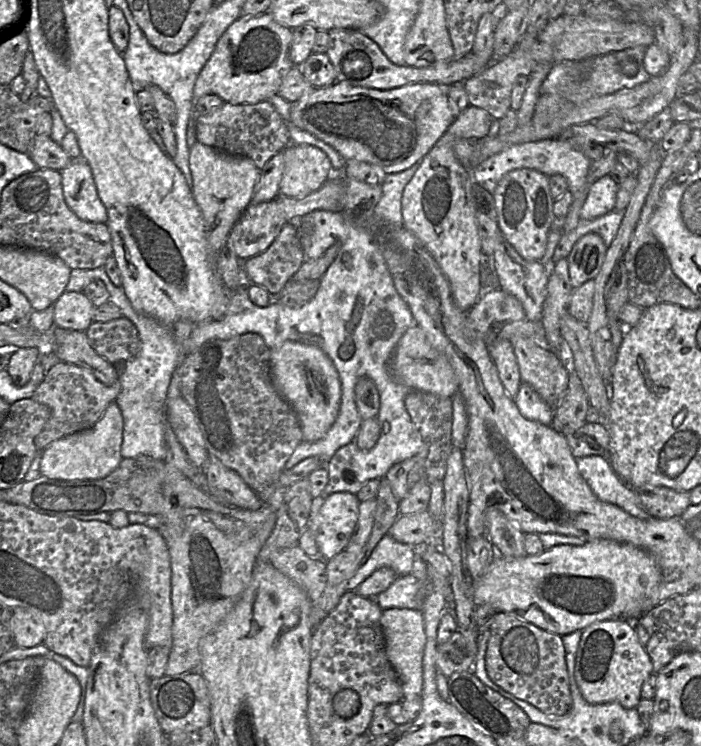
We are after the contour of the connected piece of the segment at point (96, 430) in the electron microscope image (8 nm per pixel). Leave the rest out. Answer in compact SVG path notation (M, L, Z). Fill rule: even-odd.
M111 403L91 428L52 442L41 453L40 474L52 480L98 480L114 471L121 460L123 416L118 404Z

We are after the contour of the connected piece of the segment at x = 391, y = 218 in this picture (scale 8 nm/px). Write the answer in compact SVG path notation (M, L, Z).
M420 162L397 173L384 175L381 181L382 196L375 206L375 214L396 225L403 225L401 200L403 190L411 180Z

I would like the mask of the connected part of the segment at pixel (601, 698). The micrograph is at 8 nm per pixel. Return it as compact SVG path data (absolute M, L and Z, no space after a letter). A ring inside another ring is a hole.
M604 620L583 629L576 652L574 676L588 703L618 702L627 709L637 708L642 698L642 685L653 673L652 660L641 645L632 621Z

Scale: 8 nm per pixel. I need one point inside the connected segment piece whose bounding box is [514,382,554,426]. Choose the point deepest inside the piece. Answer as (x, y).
(531, 406)

